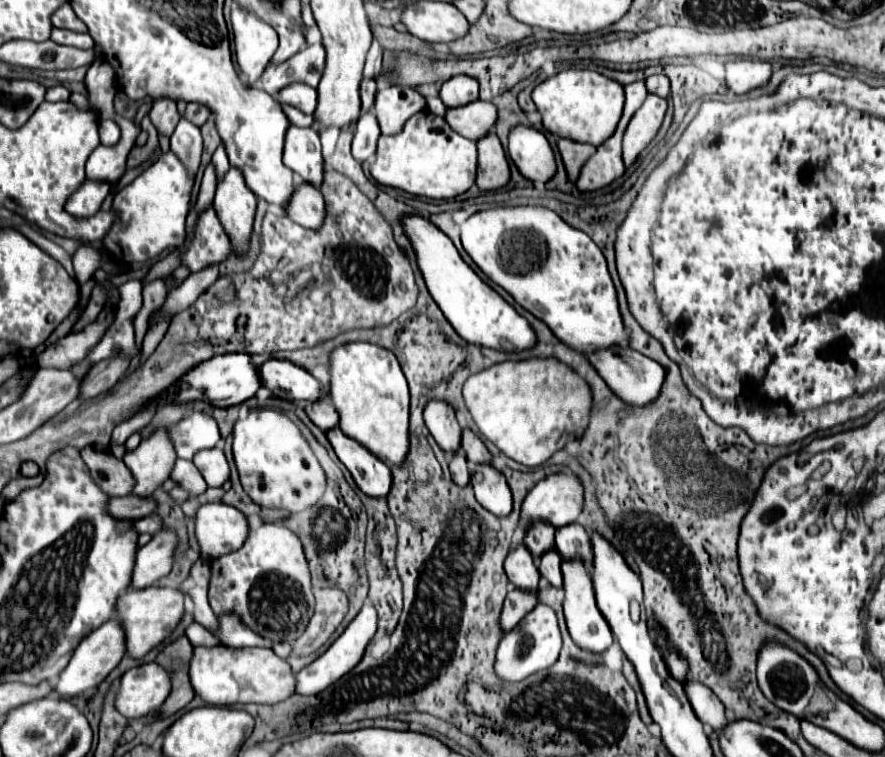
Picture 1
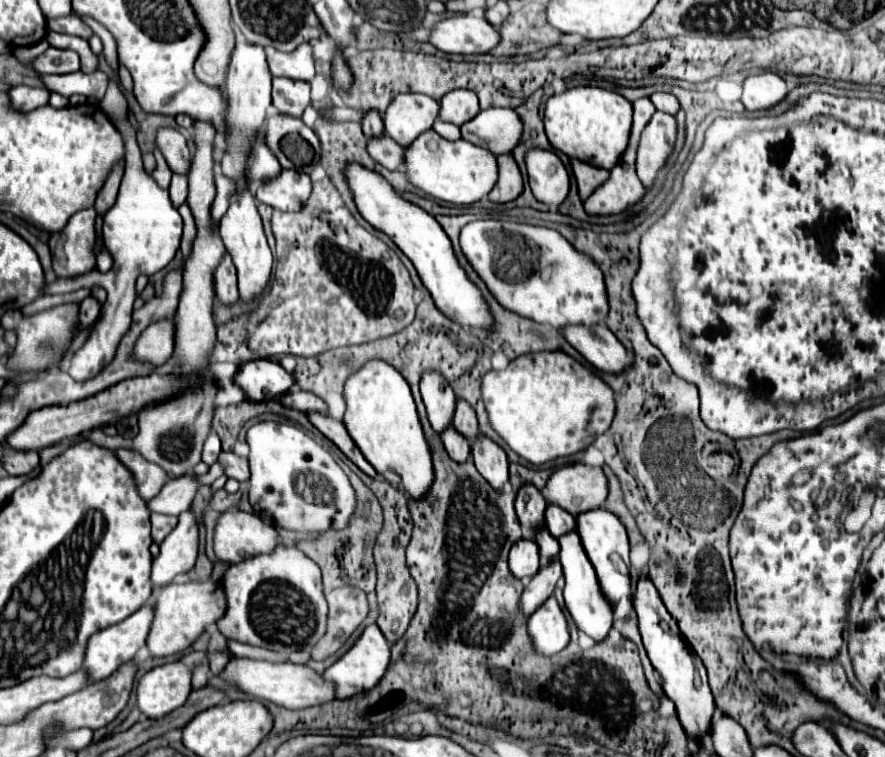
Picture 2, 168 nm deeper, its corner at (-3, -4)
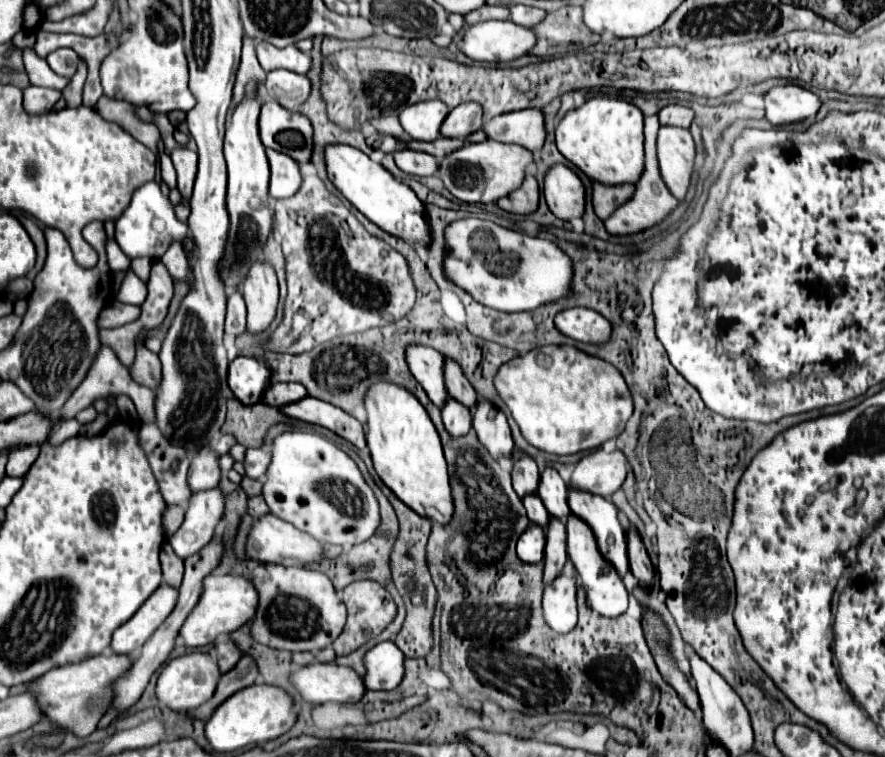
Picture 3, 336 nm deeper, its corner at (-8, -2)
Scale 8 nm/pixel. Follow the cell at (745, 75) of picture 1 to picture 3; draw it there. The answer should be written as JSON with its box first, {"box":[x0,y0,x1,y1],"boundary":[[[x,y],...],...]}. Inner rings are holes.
{"box":[766,86,822,126],"boundary":[[[776,86],[766,96],[766,118],[774,126],[796,124],[818,114],[822,100],[800,86]]]}

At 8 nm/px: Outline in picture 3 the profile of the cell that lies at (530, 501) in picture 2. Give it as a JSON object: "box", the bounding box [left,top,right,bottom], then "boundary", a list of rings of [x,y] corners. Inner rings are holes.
{"box":[512,452,540,496],"boundary":[[[518,452],[518,456],[514,458],[512,454],[512,460],[514,460],[514,468],[512,468],[512,486],[514,490],[524,496],[524,494],[534,494],[538,490],[538,480],[540,480],[540,470],[536,466],[536,462],[526,454],[526,452]]]}

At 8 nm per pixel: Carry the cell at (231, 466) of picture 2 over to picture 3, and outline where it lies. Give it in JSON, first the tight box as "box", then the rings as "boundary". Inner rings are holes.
{"box":[244,448,270,478],"boundary":[[[248,448],[244,466],[246,466],[246,476],[250,478],[264,478],[268,466],[270,466],[270,452],[266,448]]]}

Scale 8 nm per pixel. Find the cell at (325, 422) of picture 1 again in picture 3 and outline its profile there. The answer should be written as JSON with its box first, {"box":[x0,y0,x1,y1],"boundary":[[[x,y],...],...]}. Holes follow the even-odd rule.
{"box":[262,382,306,408],"boundary":[[[278,382],[278,384],[270,384],[264,390],[262,402],[270,404],[274,408],[280,408],[280,406],[296,402],[304,396],[306,396],[306,390],[302,390],[302,384],[282,384],[282,382]]]}

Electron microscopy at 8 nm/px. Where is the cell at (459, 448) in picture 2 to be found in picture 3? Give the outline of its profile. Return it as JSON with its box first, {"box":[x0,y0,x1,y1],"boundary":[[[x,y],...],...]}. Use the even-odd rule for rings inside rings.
{"box":[442,398,472,436],"boundary":[[[446,398],[444,406],[442,406],[442,420],[446,430],[452,436],[464,436],[470,428],[472,428],[472,414],[470,408],[466,408],[464,404],[460,404],[454,398]]]}

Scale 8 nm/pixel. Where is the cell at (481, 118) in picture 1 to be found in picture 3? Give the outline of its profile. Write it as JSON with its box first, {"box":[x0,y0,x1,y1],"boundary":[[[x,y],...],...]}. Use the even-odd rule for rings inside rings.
{"box":[484,110,546,152],"boundary":[[[518,110],[496,116],[484,124],[488,138],[508,144],[520,144],[532,152],[538,152],[546,140],[546,122],[542,110]]]}

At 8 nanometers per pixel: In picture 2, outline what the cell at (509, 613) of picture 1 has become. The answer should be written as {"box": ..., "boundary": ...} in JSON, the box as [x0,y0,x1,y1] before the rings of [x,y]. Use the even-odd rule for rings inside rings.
{"box":[519,562,561,616],"boundary":[[[551,562],[547,566],[543,566],[533,578],[531,582],[525,586],[521,600],[519,600],[519,610],[525,616],[531,616],[551,594],[555,588],[555,582],[561,576],[561,564],[559,562]]]}

